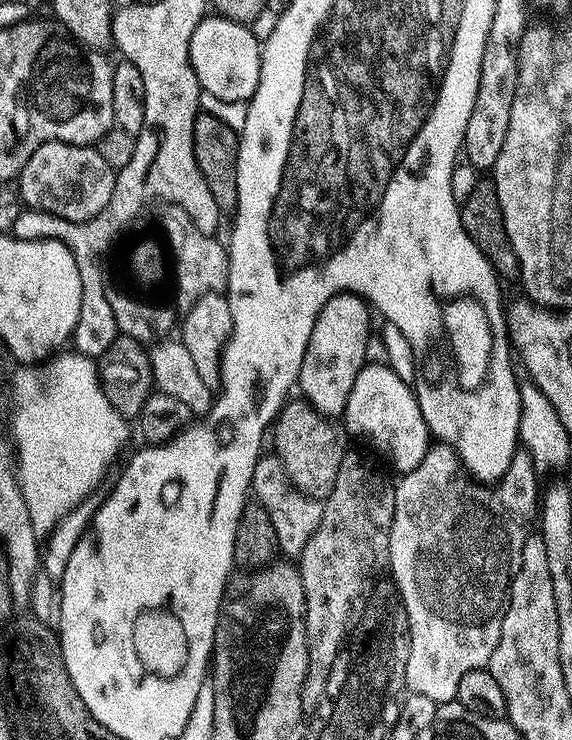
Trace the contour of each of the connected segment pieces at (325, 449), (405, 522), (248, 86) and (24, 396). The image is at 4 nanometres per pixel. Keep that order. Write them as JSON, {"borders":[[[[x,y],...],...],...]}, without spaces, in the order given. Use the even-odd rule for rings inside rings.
{"borders":[[[[292,398],[280,409],[274,421],[274,436],[275,432],[274,455],[282,462],[292,485],[307,496],[327,498],[334,478],[338,478],[338,466],[342,466],[344,453],[350,448],[350,437],[344,431],[343,423],[323,416],[303,398]]],[[[433,443],[428,452],[414,466],[414,470],[403,473],[395,481],[394,487],[394,522],[390,526],[390,542],[388,543],[387,567],[392,567],[392,576],[396,579],[395,591],[398,599],[404,605],[404,613],[408,619],[408,637],[410,638],[410,658],[406,658],[407,691],[413,696],[425,696],[436,705],[455,701],[458,694],[458,682],[470,674],[470,670],[487,668],[494,650],[498,646],[498,638],[502,634],[502,618],[508,609],[508,592],[512,588],[512,579],[518,574],[522,562],[522,546],[526,546],[528,537],[534,528],[534,521],[538,516],[538,488],[536,492],[536,479],[538,473],[534,462],[528,453],[517,450],[510,462],[510,470],[506,470],[504,477],[491,486],[485,486],[471,478],[462,471],[460,460],[456,451],[449,444]]],[[[215,14],[205,15],[198,22],[194,34],[190,38],[190,62],[194,66],[194,74],[198,78],[203,91],[214,94],[214,98],[222,98],[222,102],[247,102],[258,90],[260,81],[260,50],[261,37],[252,33],[253,29],[247,24],[239,24],[233,20],[227,20],[225,16]]],[[[68,350],[63,354],[53,355],[51,359],[41,363],[39,366],[20,366],[17,369],[17,372],[12,376],[13,434],[11,433],[11,435],[14,437],[14,443],[16,445],[16,461],[18,462],[22,496],[26,498],[26,506],[30,510],[30,522],[34,522],[34,530],[36,531],[37,537],[44,538],[51,534],[68,514],[79,507],[85,498],[99,487],[104,476],[107,475],[108,469],[117,463],[115,461],[116,455],[123,450],[124,444],[127,445],[129,443],[130,424],[122,414],[118,414],[118,410],[114,410],[114,406],[110,406],[110,398],[106,398],[106,394],[100,385],[97,361],[91,356],[83,356],[81,352]]]]}

